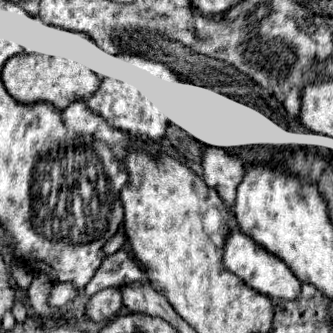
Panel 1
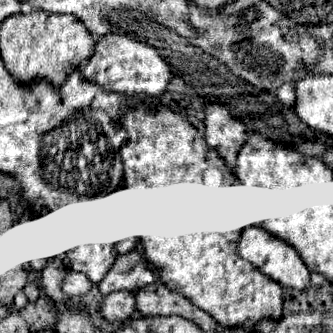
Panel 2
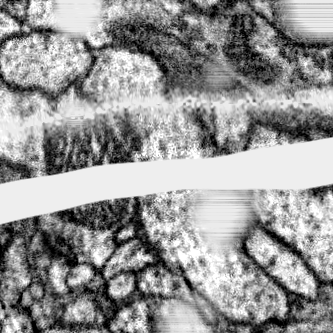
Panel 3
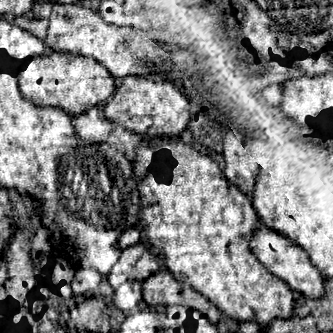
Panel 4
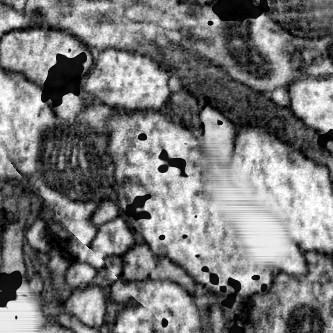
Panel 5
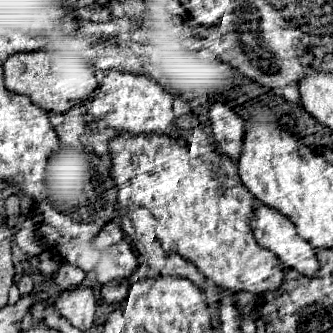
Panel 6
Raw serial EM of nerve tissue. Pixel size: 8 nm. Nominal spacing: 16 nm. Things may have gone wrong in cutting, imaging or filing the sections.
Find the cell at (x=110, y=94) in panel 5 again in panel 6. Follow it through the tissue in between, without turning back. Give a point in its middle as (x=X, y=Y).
(x=132, y=104)

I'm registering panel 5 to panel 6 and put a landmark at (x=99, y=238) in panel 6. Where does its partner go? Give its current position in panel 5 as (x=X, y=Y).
(x=94, y=215)

